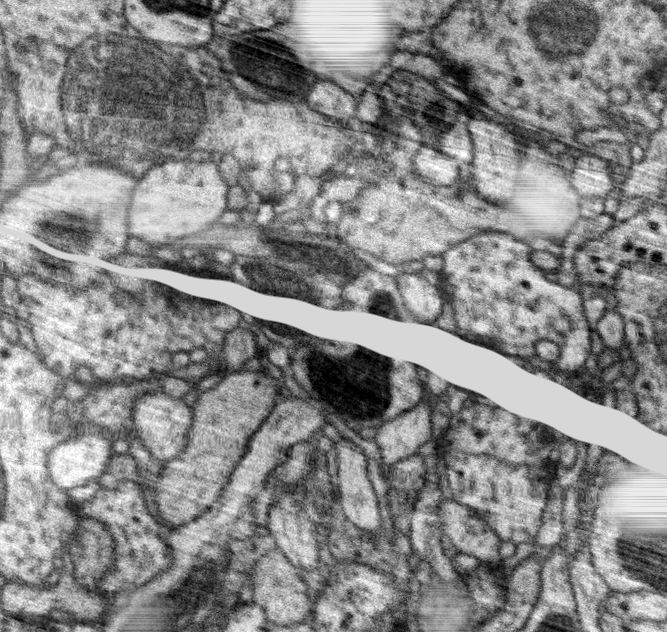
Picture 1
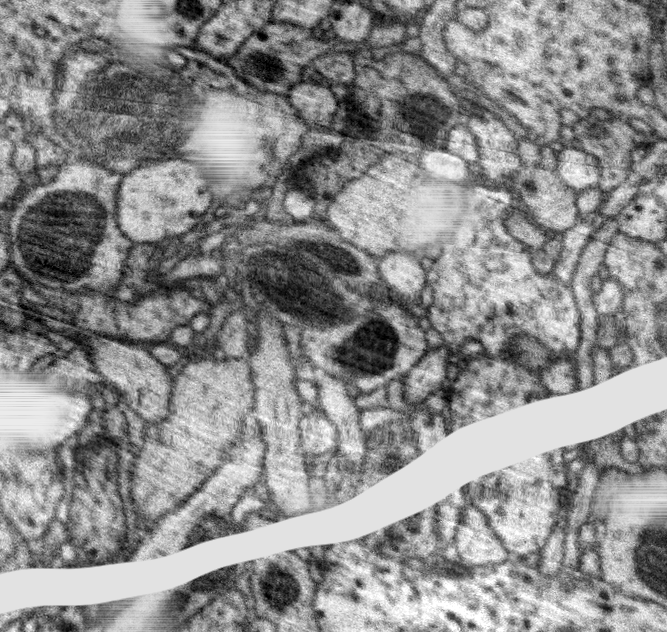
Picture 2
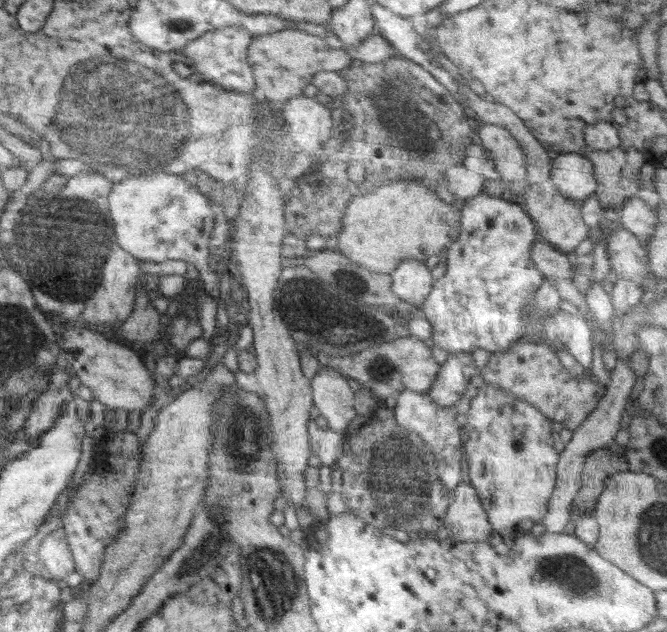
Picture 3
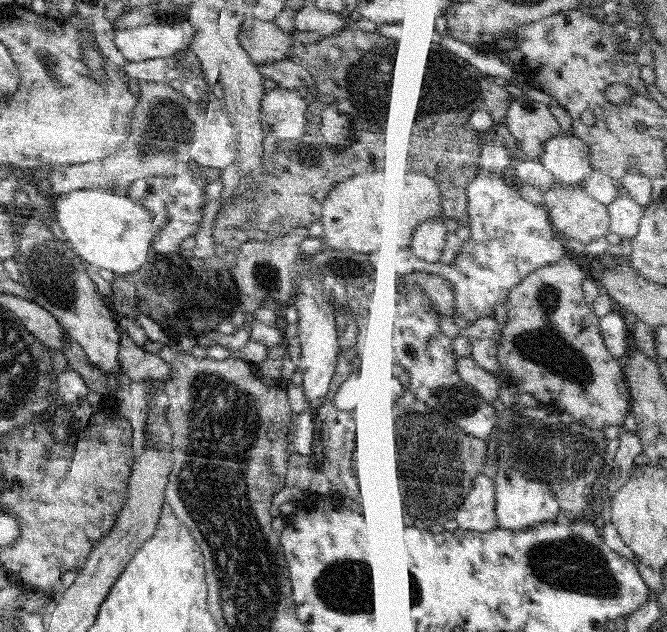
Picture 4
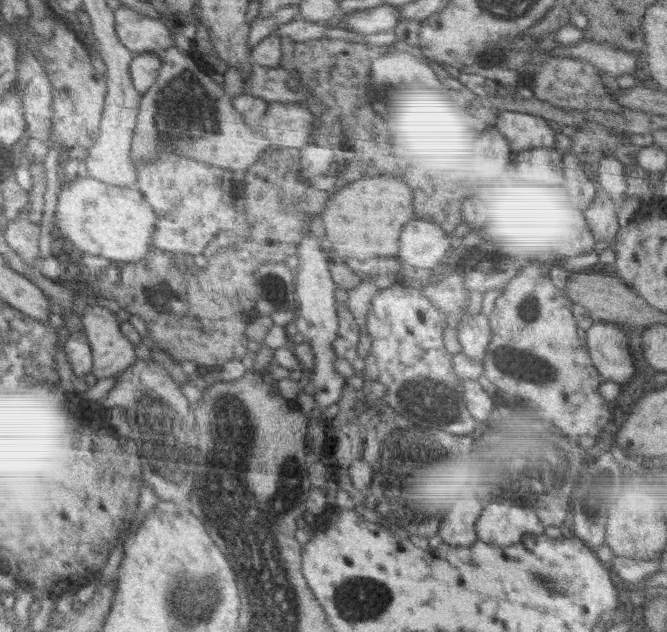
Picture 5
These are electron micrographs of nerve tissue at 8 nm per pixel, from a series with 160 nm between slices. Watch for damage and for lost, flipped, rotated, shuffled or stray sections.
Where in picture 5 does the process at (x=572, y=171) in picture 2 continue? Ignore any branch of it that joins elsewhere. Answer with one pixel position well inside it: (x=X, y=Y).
(x=544, y=168)

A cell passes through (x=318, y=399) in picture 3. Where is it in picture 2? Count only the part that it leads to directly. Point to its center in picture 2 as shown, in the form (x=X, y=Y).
(x=332, y=397)

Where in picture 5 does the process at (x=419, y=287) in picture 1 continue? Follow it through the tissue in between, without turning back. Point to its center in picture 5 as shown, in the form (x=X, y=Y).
(x=423, y=245)

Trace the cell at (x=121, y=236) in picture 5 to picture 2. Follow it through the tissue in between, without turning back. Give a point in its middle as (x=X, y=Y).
(x=166, y=198)

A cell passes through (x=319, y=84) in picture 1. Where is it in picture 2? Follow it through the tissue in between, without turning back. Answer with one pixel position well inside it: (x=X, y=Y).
(x=317, y=105)

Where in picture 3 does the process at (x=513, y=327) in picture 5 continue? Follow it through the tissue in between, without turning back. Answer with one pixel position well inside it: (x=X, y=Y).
(x=531, y=371)

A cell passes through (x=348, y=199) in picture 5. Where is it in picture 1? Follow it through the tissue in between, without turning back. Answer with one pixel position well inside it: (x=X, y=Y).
(x=404, y=219)

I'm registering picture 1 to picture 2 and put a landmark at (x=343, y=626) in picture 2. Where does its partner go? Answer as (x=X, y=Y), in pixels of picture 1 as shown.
(x=333, y=623)

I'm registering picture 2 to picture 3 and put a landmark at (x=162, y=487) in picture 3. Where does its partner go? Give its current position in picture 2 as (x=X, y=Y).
(x=156, y=468)

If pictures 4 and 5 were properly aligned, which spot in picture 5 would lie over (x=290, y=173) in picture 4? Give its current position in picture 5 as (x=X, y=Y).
(x=297, y=184)

